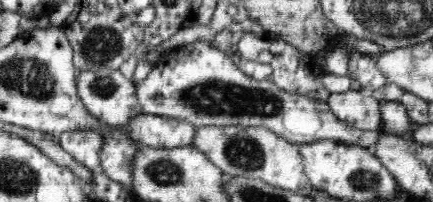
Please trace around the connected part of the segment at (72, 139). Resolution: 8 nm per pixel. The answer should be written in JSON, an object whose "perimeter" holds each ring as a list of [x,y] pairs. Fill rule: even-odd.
{"perimeter":[[[92,130],[66,131],[58,136],[60,146],[64,148],[78,163],[81,163],[90,172],[98,171],[100,167],[100,151],[102,137]]]}

